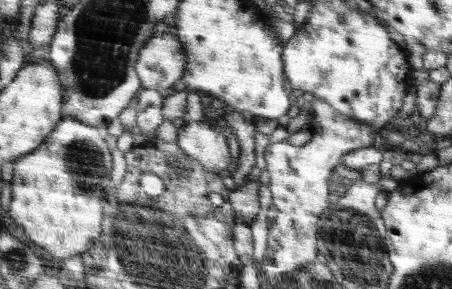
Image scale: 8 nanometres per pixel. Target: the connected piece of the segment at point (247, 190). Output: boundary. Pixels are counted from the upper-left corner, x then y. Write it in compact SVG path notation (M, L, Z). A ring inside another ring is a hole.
M253 180L231 191L228 195L227 201L238 221L247 225L254 223L260 212L259 186L260 182Z

